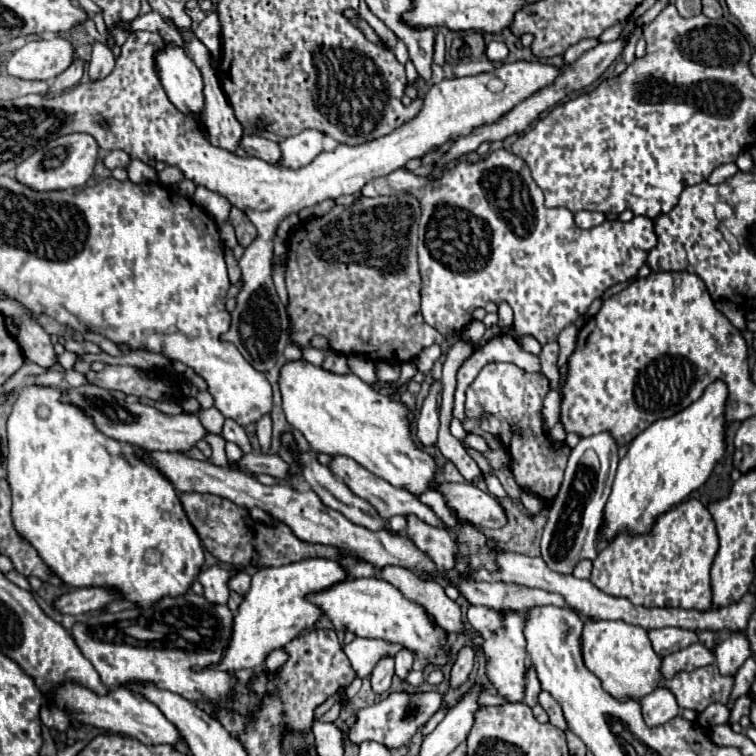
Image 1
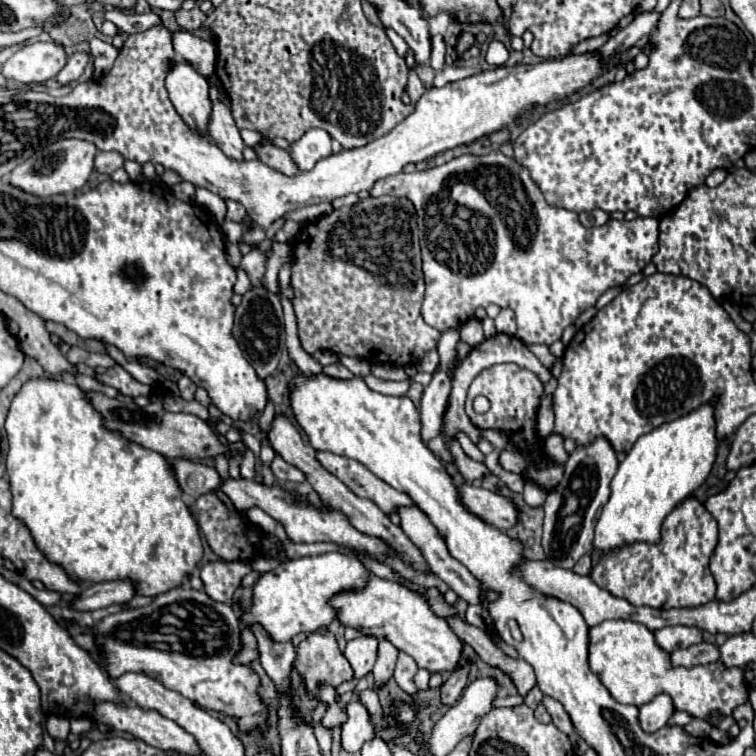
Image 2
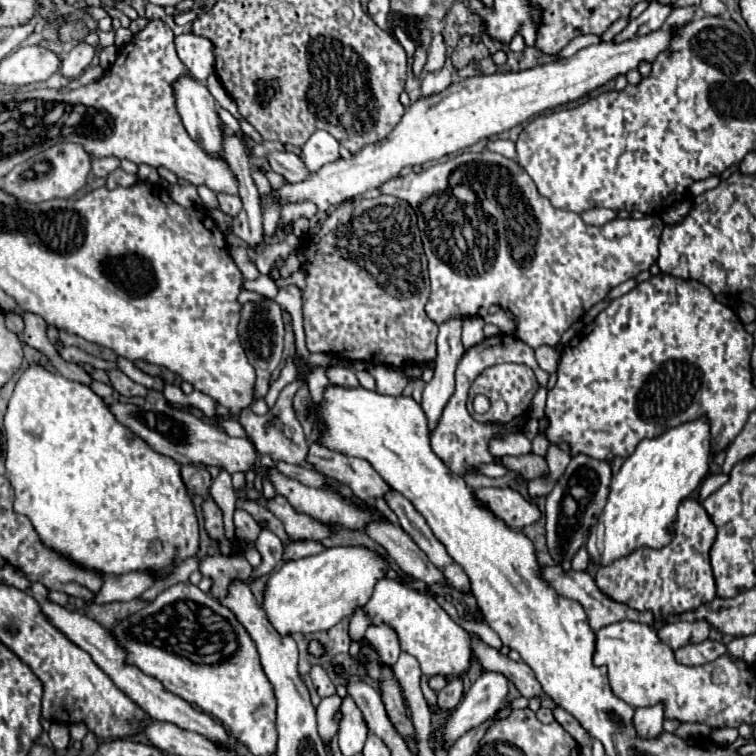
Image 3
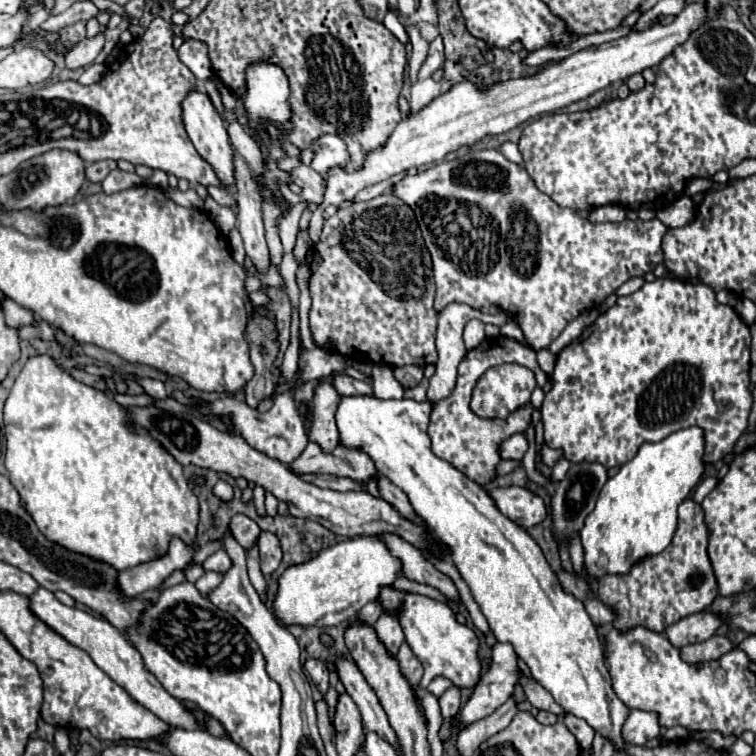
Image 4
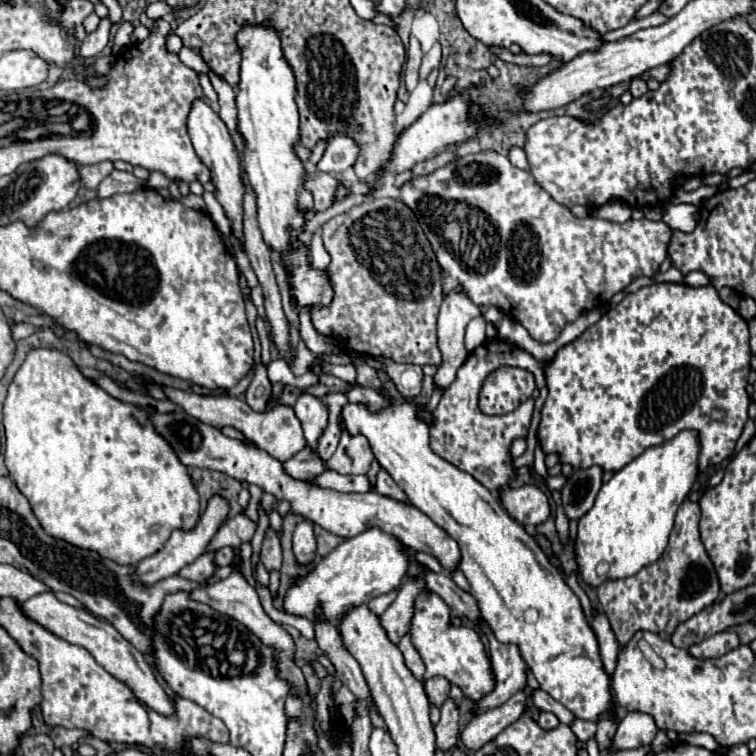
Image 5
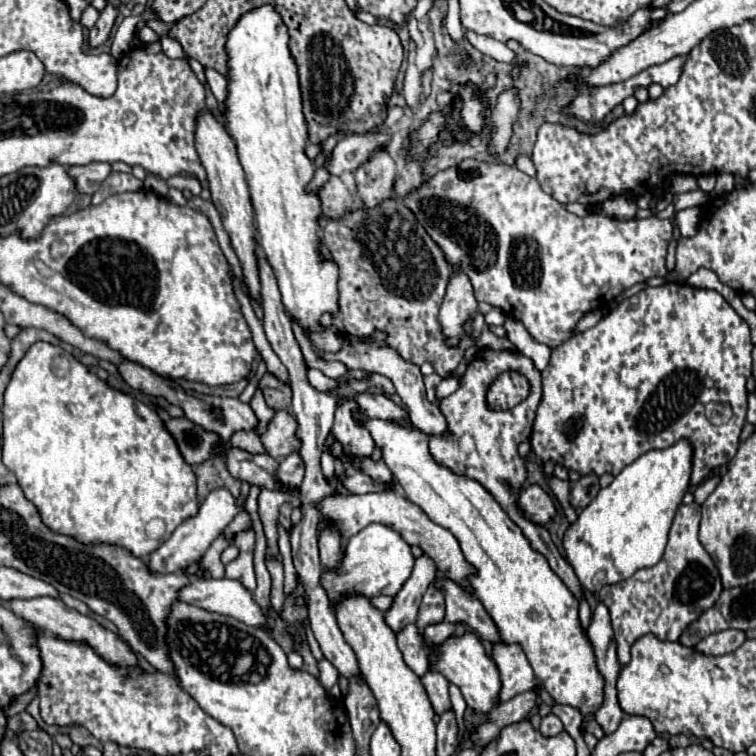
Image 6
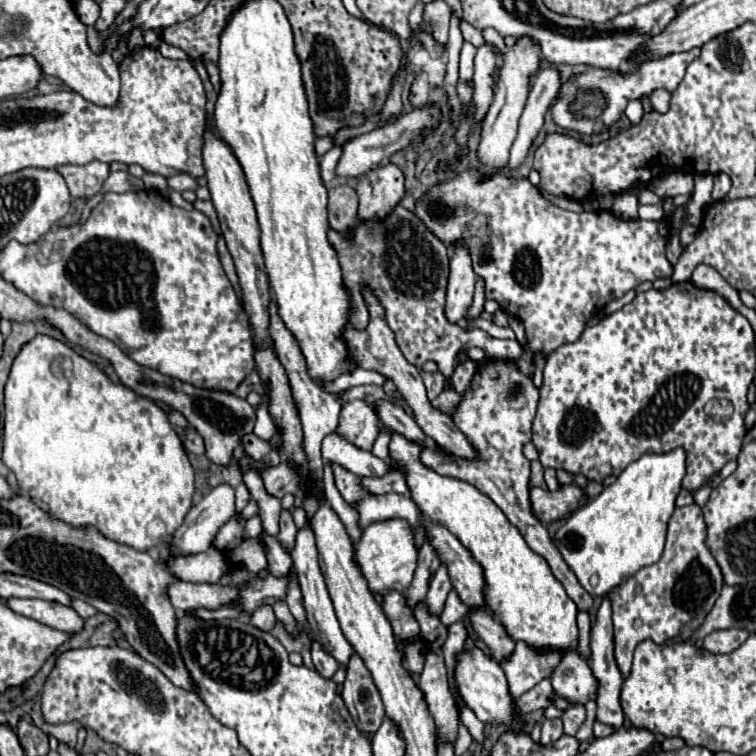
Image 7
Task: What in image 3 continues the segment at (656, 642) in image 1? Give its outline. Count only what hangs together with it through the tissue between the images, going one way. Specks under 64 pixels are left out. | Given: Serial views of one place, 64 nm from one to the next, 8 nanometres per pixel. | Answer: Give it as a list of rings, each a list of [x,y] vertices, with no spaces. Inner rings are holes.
[[[676,622],[676,624],[666,624],[658,630],[658,638],[666,642],[672,650],[678,650],[680,646],[686,644],[698,644],[704,642],[710,634],[708,622]]]

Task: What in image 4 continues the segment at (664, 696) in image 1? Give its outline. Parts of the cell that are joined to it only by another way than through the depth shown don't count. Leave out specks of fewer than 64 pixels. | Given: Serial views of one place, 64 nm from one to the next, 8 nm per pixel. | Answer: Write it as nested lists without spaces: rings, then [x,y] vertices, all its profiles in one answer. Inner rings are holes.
[[[632,710],[626,724],[624,724],[622,734],[624,734],[626,742],[644,746],[646,742],[658,738],[658,734],[660,734],[658,714],[646,712],[646,710]]]

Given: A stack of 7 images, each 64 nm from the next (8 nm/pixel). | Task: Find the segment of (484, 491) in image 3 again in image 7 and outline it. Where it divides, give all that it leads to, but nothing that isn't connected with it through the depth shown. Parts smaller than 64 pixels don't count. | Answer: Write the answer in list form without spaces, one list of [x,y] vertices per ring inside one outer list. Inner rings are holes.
[[[560,486],[556,492],[530,488],[530,506],[532,514],[542,522],[554,522],[568,516],[576,506],[586,504],[588,498],[580,486]]]

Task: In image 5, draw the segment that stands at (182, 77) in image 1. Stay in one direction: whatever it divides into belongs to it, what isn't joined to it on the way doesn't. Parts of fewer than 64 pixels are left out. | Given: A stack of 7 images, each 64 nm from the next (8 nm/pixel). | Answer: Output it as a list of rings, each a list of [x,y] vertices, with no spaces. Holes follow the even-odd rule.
[[[196,98],[192,102],[192,108],[190,108],[190,114],[188,114],[188,124],[186,126],[188,126],[188,134],[192,138],[192,144],[194,144],[194,150],[196,150],[198,158],[212,172],[212,182],[216,186],[216,198],[224,206],[228,218],[232,220],[234,234],[240,240],[244,240],[244,236],[242,236],[242,196],[244,196],[244,184],[242,184],[242,178],[240,178],[238,152],[236,152],[236,146],[232,142],[232,136],[230,136],[226,124],[210,108],[210,104],[206,102],[206,98]]]

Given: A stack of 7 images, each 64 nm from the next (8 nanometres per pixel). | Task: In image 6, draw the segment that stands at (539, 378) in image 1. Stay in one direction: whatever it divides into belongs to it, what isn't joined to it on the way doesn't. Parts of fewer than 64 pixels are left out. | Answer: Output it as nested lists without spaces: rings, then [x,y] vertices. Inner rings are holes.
[[[508,370],[498,374],[486,392],[486,406],[490,410],[508,410],[520,404],[530,394],[530,382],[524,374]]]

